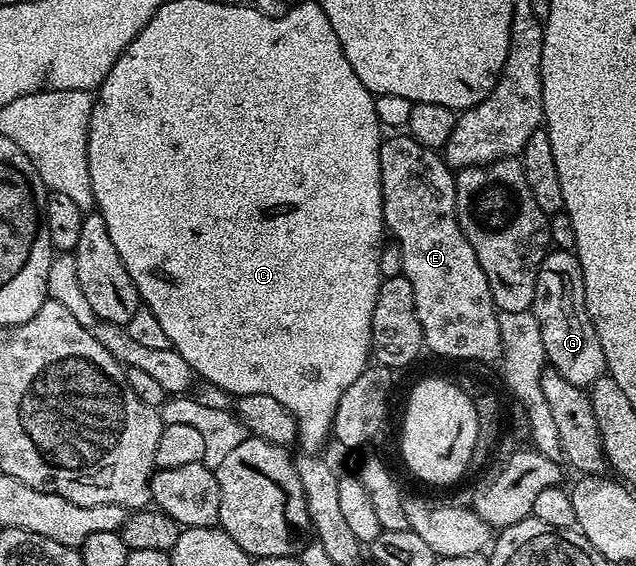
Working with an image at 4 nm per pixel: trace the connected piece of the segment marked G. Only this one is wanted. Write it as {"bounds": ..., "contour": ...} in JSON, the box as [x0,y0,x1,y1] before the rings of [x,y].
{"bounds":[531,248,606,387],"contour":[[[554,248],[546,252],[537,272],[531,312],[539,319],[545,360],[567,383],[591,387],[606,372],[603,347],[585,306],[583,271],[576,252]]]}

